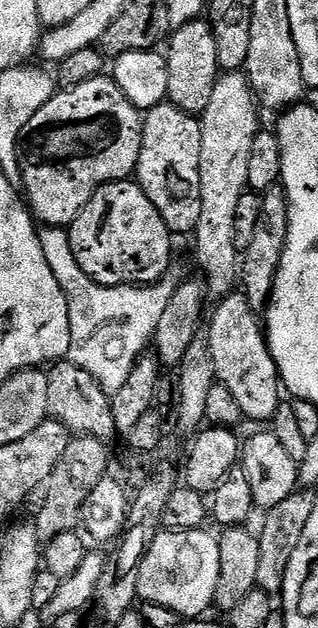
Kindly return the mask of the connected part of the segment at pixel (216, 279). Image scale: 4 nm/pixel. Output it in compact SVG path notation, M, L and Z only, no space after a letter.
M224 73L217 79L214 85L214 94L210 96L210 105L206 105L204 114L199 116L200 128L202 129L202 217L198 217L198 225L194 232L194 240L196 239L196 259L200 262L199 274L202 276L204 286L207 288L207 294L214 297L223 297L225 295L231 295L237 290L238 287L238 252L234 245L234 213L238 213L238 201L242 201L242 197L249 190L248 178L246 172L248 172L248 158L250 157L250 148L256 132L261 130L262 123L256 116L258 112L258 100L253 92L252 87L248 83L247 74L244 73Z

